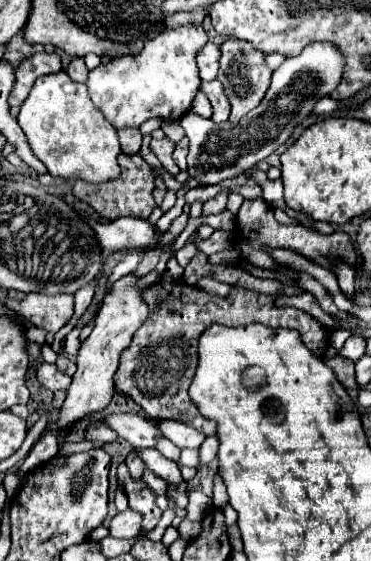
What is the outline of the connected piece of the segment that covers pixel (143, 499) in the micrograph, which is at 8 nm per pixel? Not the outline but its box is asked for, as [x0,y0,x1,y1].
[117,463,161,531]

